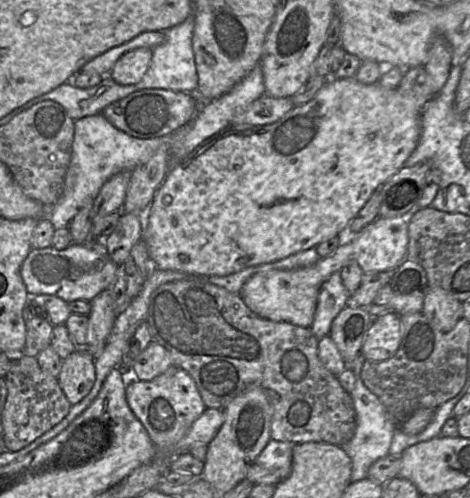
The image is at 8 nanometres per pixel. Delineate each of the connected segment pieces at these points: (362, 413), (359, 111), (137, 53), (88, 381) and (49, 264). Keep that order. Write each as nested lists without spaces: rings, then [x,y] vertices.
[[[359,354],[353,364],[348,366],[352,369],[355,376],[354,389],[350,394],[356,412],[356,430],[353,438],[340,446],[352,461],[351,482],[360,481],[367,478],[369,467],[379,458],[389,454],[389,449],[395,430],[399,427],[389,417],[384,405],[363,383],[361,378],[362,366],[366,359]]]
[[[355,77],[329,80],[318,90],[313,99],[294,106],[279,120],[267,125],[231,125],[203,143],[191,154],[174,163],[157,189],[149,208],[144,241],[154,267],[193,275],[227,276],[245,268],[282,260],[298,252],[315,248],[333,237],[344,238],[345,229],[369,200],[393,174],[404,166],[417,146],[421,133],[421,110],[412,98],[404,97],[397,88],[388,89],[378,82],[363,84]]]
[[[141,47],[124,53],[114,64],[109,76],[120,85],[138,83],[150,66],[152,49]]]
[[[77,348],[62,361],[58,382],[71,405],[89,394],[95,379],[95,358],[87,349]]]
[[[87,240],[83,244],[70,244],[66,249],[53,247],[31,249],[20,269],[22,280],[30,295],[54,295],[67,303],[75,300],[92,300],[110,288],[121,272],[109,256],[105,241]]]

